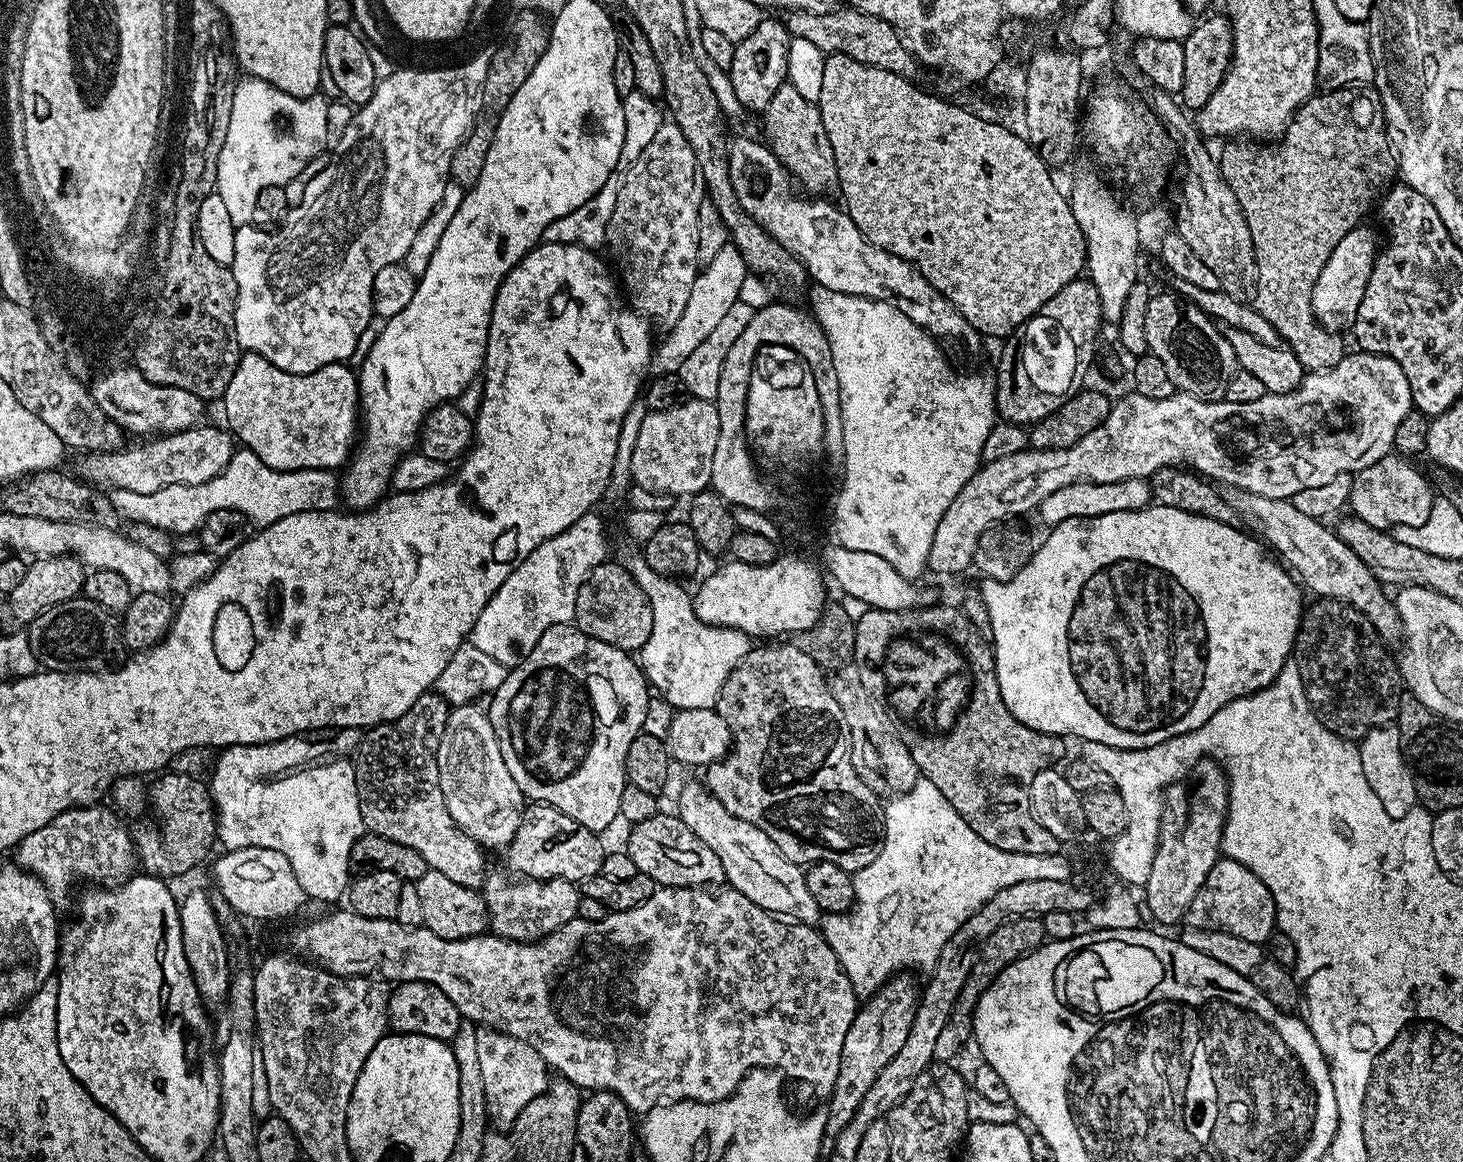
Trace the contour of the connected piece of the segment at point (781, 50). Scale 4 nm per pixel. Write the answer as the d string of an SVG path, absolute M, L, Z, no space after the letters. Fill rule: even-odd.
M761 18L753 32L746 34L746 38L735 41L734 62L730 62L726 71L734 86L734 94L738 94L741 109L748 111L749 108L750 111L760 114L766 106L770 106L774 90L778 90L778 86L782 86L788 79L786 54L790 50L791 41L788 27L780 18Z

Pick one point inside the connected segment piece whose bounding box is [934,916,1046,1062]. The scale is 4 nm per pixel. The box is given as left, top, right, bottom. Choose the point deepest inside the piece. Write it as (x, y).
(1018, 937)

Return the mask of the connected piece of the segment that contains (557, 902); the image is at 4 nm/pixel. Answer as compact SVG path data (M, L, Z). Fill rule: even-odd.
M489 875L482 885L482 895L486 906L488 907L488 928L501 940L523 940L525 942L535 942L549 936L554 930L558 930L566 922L577 919L576 911L578 910L578 902L580 901L579 887L570 880L529 880L527 878L512 878L516 880L507 880L504 876Z

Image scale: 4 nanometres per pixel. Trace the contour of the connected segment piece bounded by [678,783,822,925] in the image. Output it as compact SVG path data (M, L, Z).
M703 783L688 784L681 790L678 815L702 842L706 842L706 846L710 846L710 850L714 850L714 854L718 854L724 880L746 894L750 902L792 922L815 925L821 919L820 908L814 898L810 898L810 890L806 890L804 868L782 855L758 826L750 826L750 822L742 822L730 814Z

